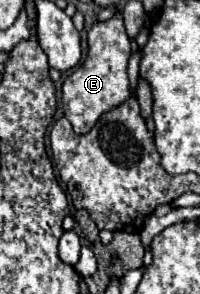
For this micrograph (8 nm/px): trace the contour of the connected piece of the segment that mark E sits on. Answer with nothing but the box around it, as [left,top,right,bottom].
[62,16,130,134]

